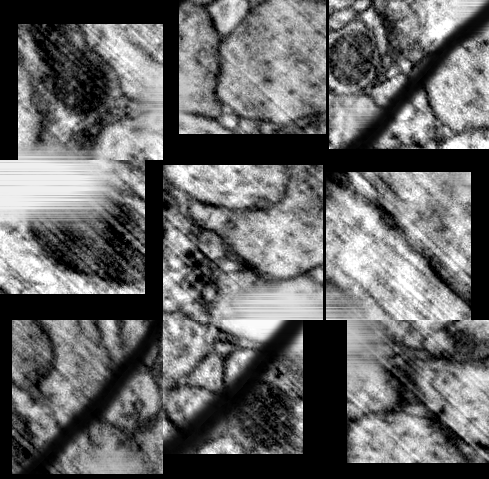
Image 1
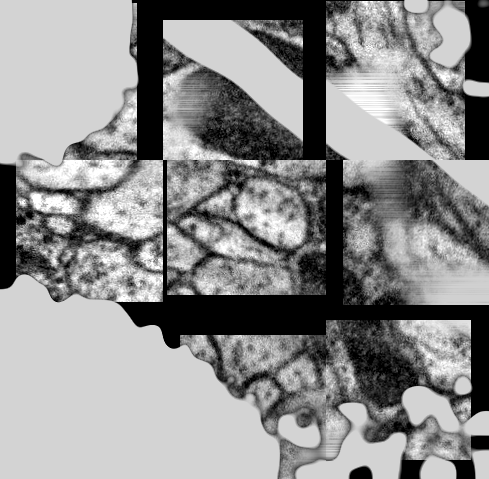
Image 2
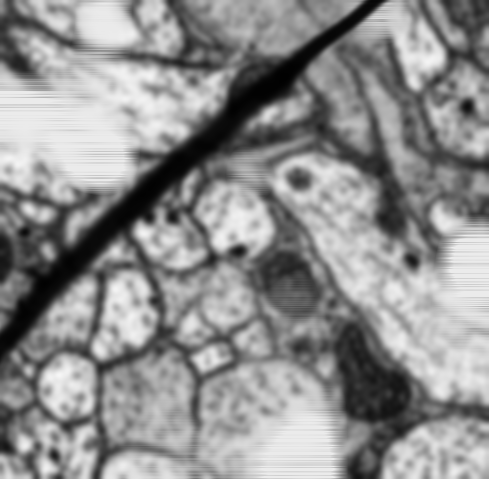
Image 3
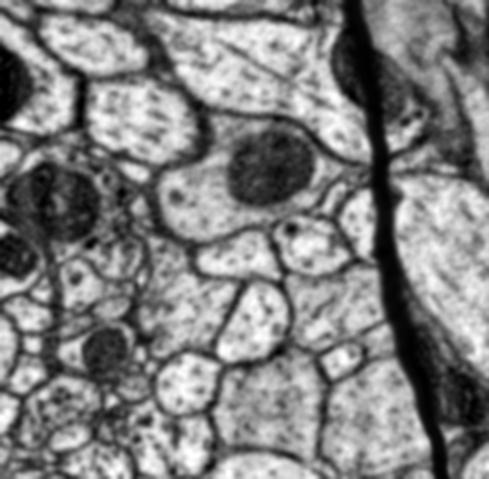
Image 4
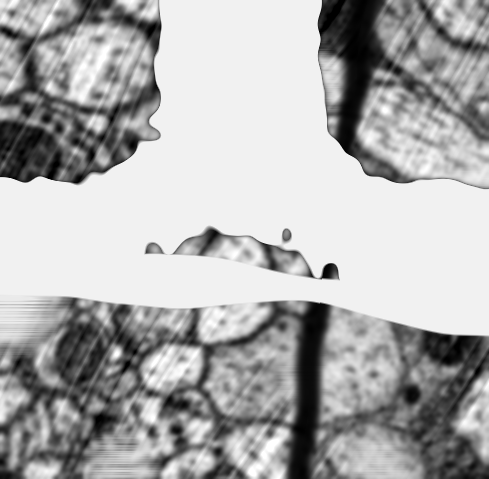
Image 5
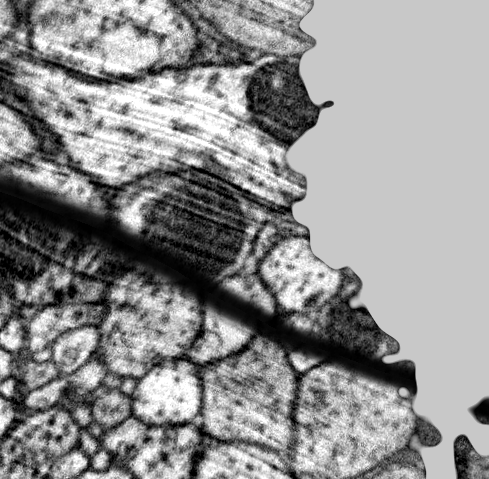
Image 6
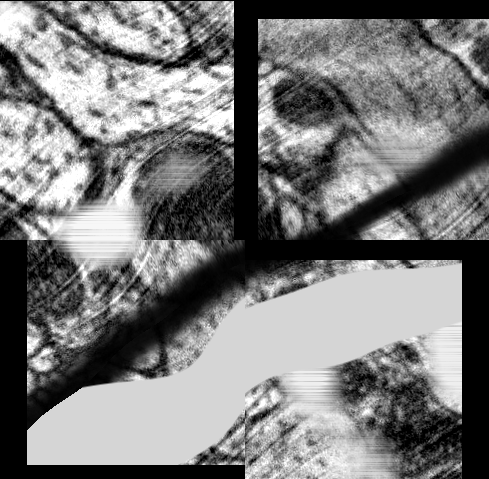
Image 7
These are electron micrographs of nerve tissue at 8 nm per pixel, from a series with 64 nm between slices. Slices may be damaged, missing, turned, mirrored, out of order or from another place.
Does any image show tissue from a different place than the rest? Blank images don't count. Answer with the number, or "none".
none

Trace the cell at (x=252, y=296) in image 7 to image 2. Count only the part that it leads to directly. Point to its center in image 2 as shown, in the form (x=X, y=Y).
(x=302, y=373)

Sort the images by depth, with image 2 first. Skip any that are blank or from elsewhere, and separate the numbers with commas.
2, 1, 5, 4, 3, 6, 7

